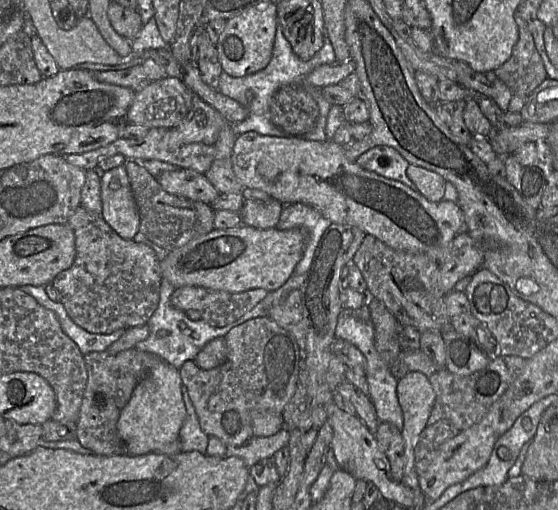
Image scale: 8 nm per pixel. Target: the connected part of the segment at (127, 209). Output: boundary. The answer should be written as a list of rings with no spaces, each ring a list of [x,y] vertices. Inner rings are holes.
[[[124,165],[104,171],[100,179],[101,216],[106,223],[123,239],[133,239],[139,231],[139,213],[131,190],[130,181]]]

